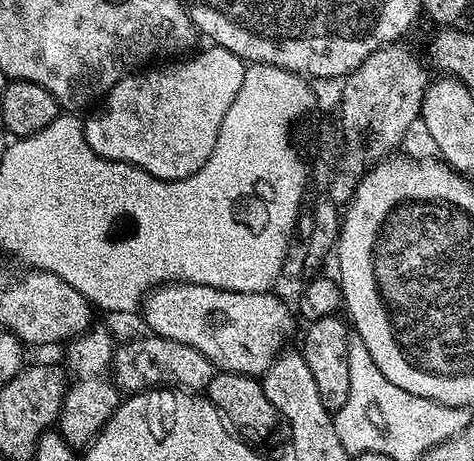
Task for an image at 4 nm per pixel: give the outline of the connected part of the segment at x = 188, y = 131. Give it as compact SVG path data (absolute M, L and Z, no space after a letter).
M207 45L207 48L200 55L194 55L180 58L178 61L167 61L162 65L152 66L150 69L140 70L138 73L126 75L121 81L117 81L117 85L99 105L103 107L96 106L90 112L92 115L83 119L83 136L89 145L89 149L93 149L93 153L97 153L106 159L122 161L134 167L145 169L145 173L149 173L158 179L184 179L193 173L197 173L197 169L201 169L201 165L205 165L205 161L209 161L209 153L213 153L213 145L217 145L217 133L221 133L221 121L225 121L225 113L229 113L229 105L233 105L233 97L237 97L237 93L241 89L241 81L245 81L247 67L244 60L238 59L233 53L229 53L229 49L224 47Z

